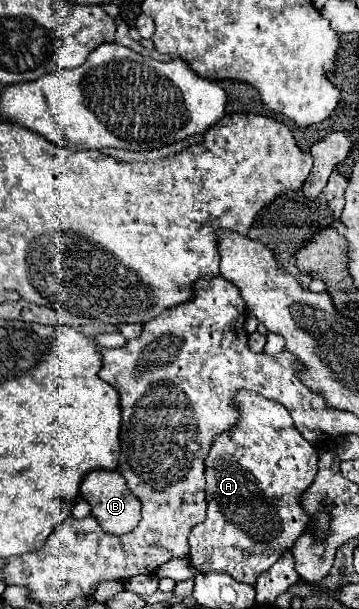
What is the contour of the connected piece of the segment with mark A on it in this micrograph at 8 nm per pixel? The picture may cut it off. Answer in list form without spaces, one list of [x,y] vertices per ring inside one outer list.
[[[247,390],[235,394],[235,404],[241,406],[239,422],[215,438],[205,460],[207,520],[195,526],[189,534],[189,558],[197,572],[227,572],[231,578],[255,586],[257,576],[269,570],[285,550],[291,550],[303,532],[313,532],[315,540],[325,540],[329,536],[331,514],[309,514],[301,506],[303,492],[317,476],[317,450],[293,426],[291,414],[277,402]]]

